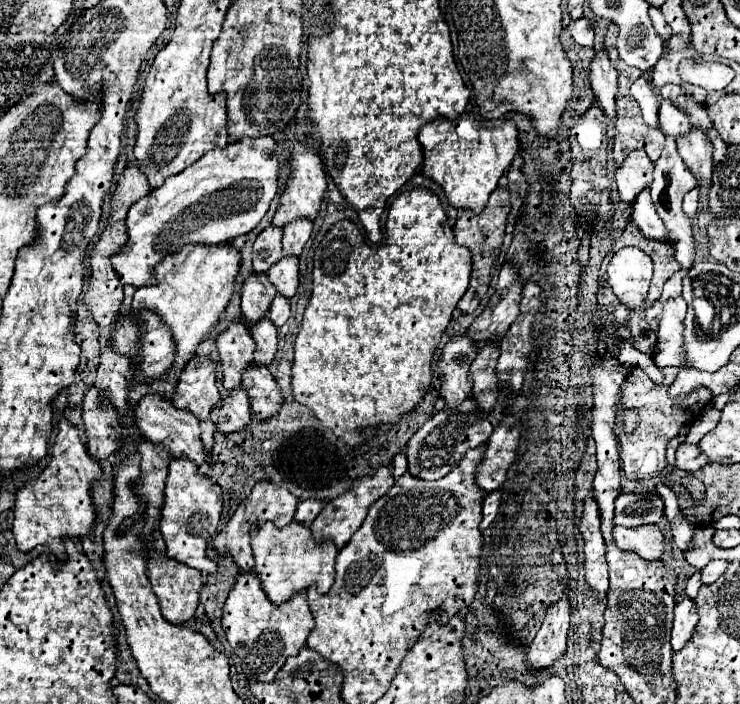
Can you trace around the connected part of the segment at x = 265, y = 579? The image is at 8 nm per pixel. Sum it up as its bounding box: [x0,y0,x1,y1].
[252,521,338,605]

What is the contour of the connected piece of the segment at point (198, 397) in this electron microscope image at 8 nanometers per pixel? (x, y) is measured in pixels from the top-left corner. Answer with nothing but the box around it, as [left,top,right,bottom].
[172,355,220,451]

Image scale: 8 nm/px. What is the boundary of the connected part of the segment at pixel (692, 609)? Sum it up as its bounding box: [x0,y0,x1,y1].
[670,597,698,651]

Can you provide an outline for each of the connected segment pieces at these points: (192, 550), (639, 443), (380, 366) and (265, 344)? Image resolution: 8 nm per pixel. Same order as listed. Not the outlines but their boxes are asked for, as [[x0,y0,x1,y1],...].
[[160,459,222,571],[616,367,710,481],[294,189,472,447],[252,317,278,365]]

